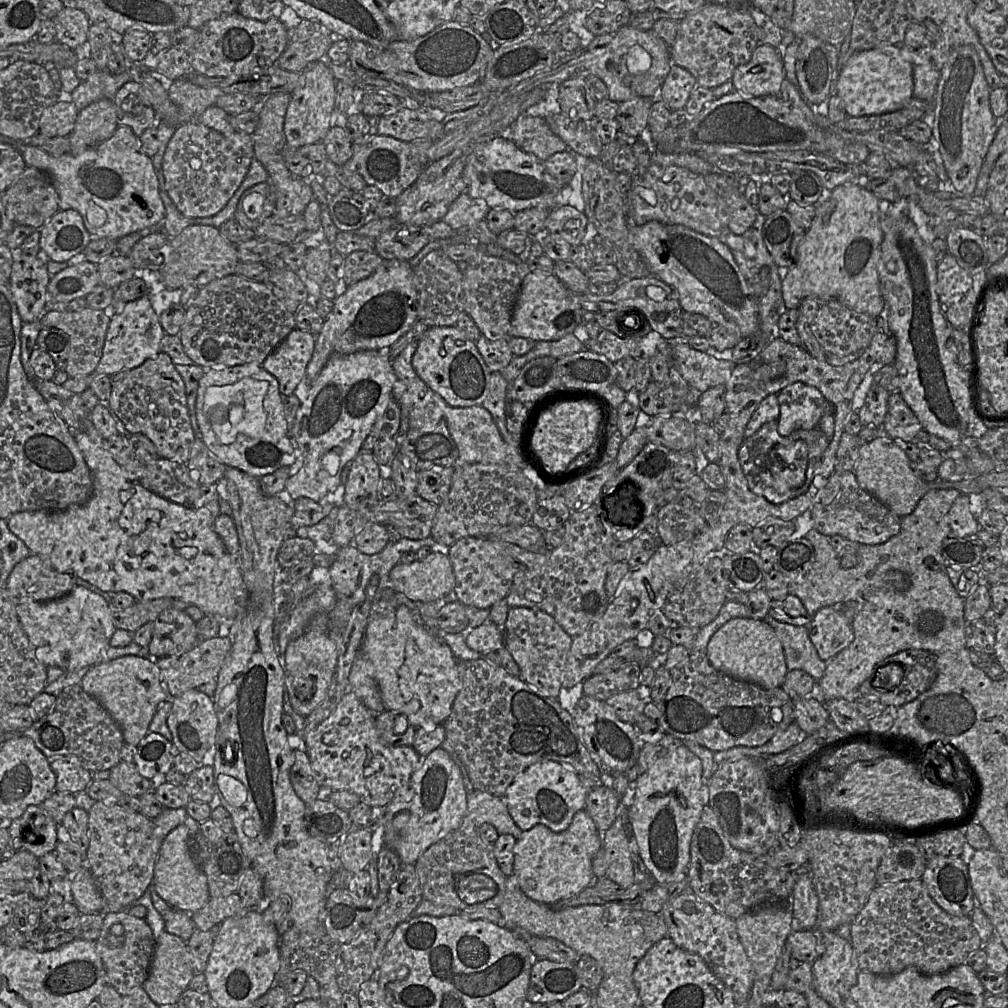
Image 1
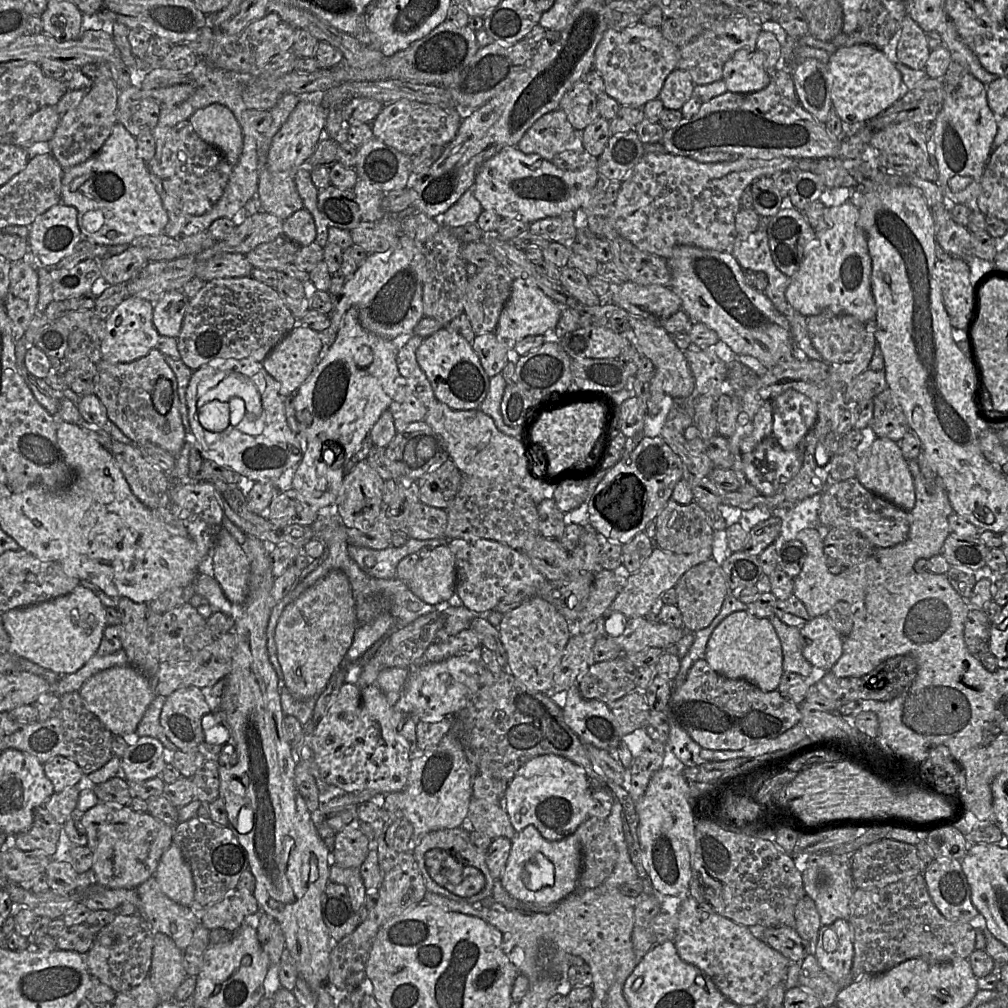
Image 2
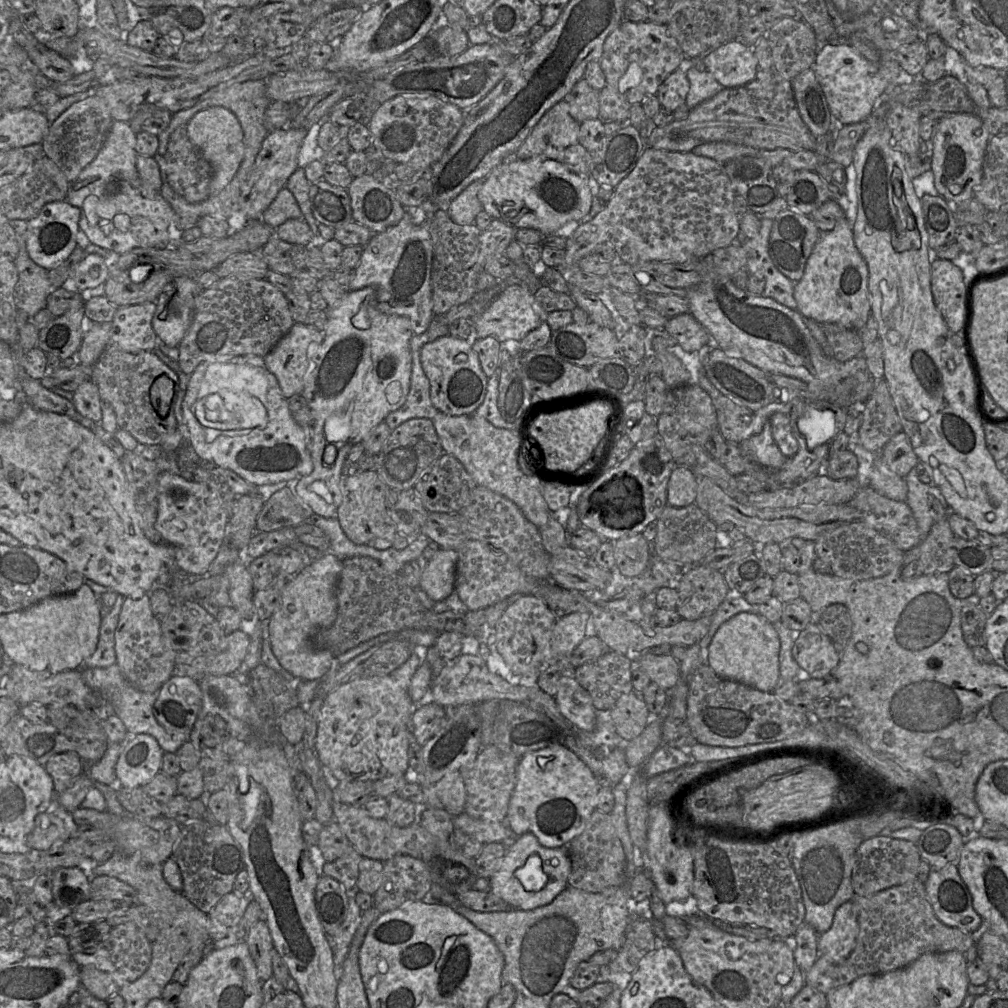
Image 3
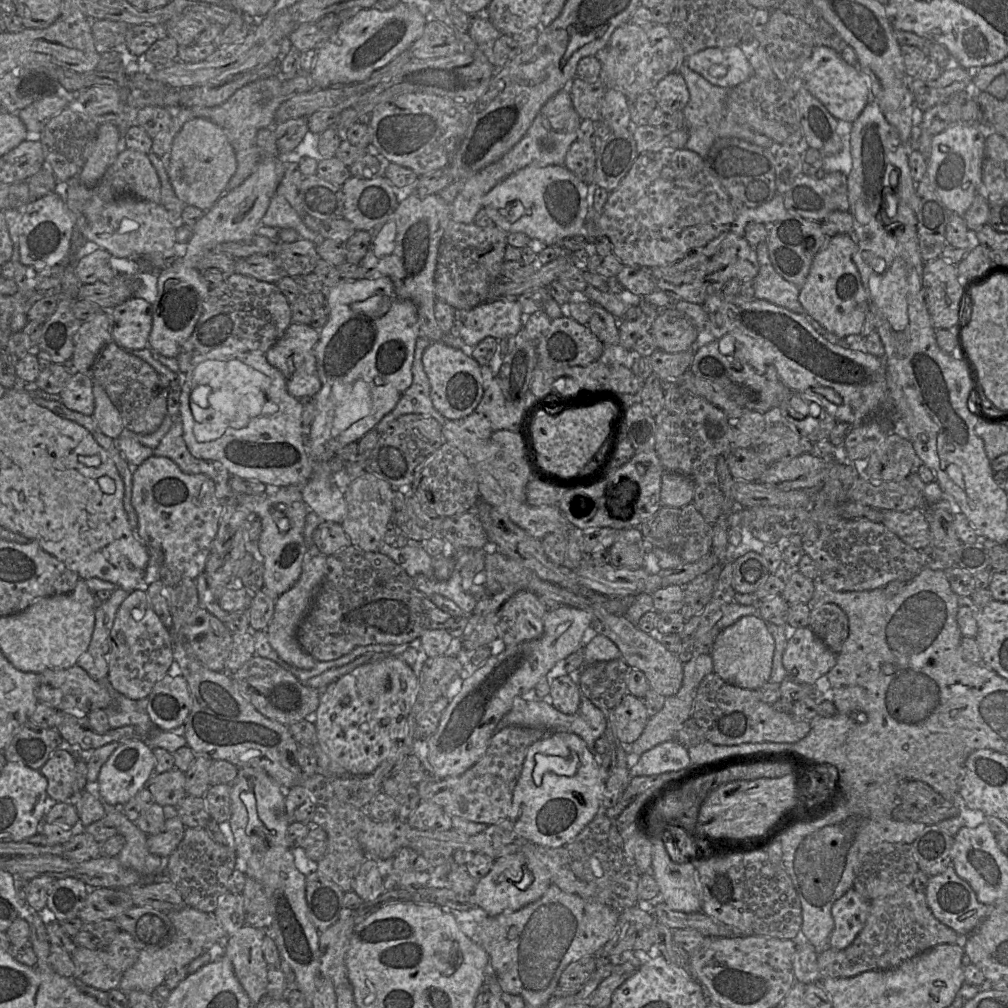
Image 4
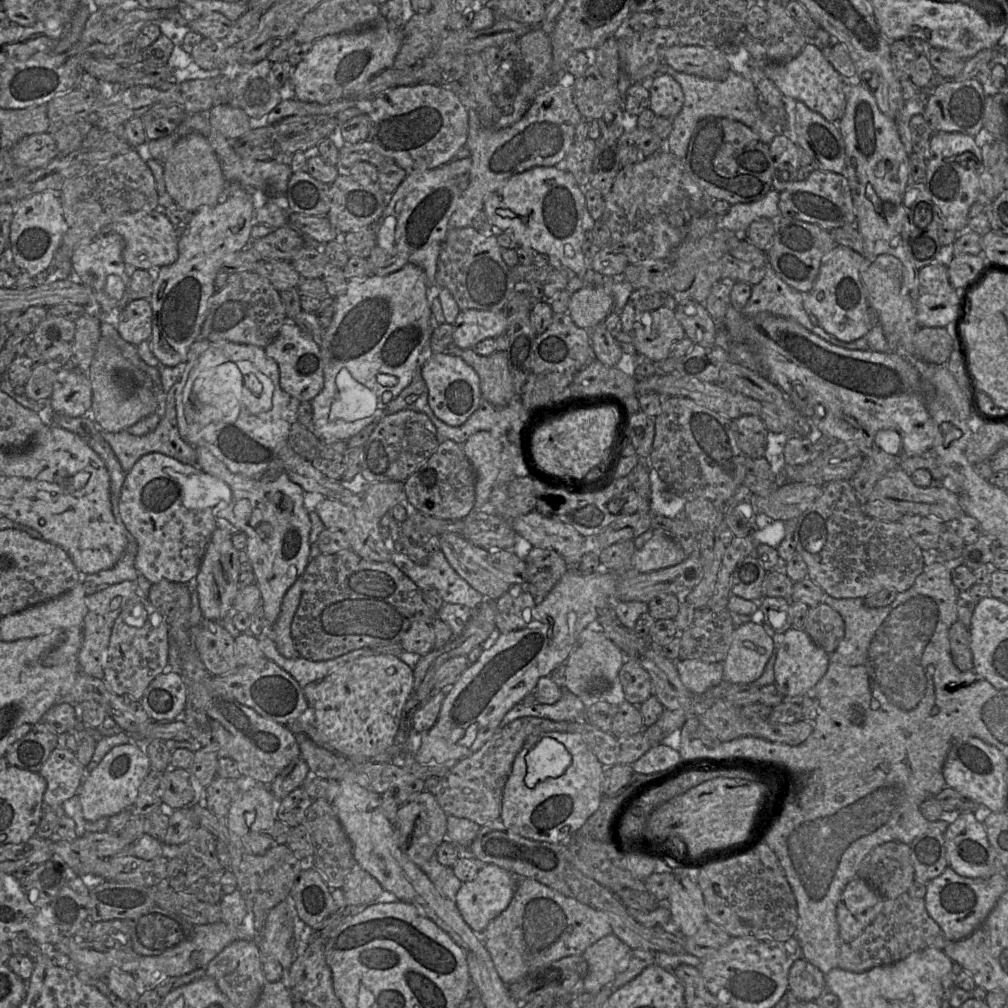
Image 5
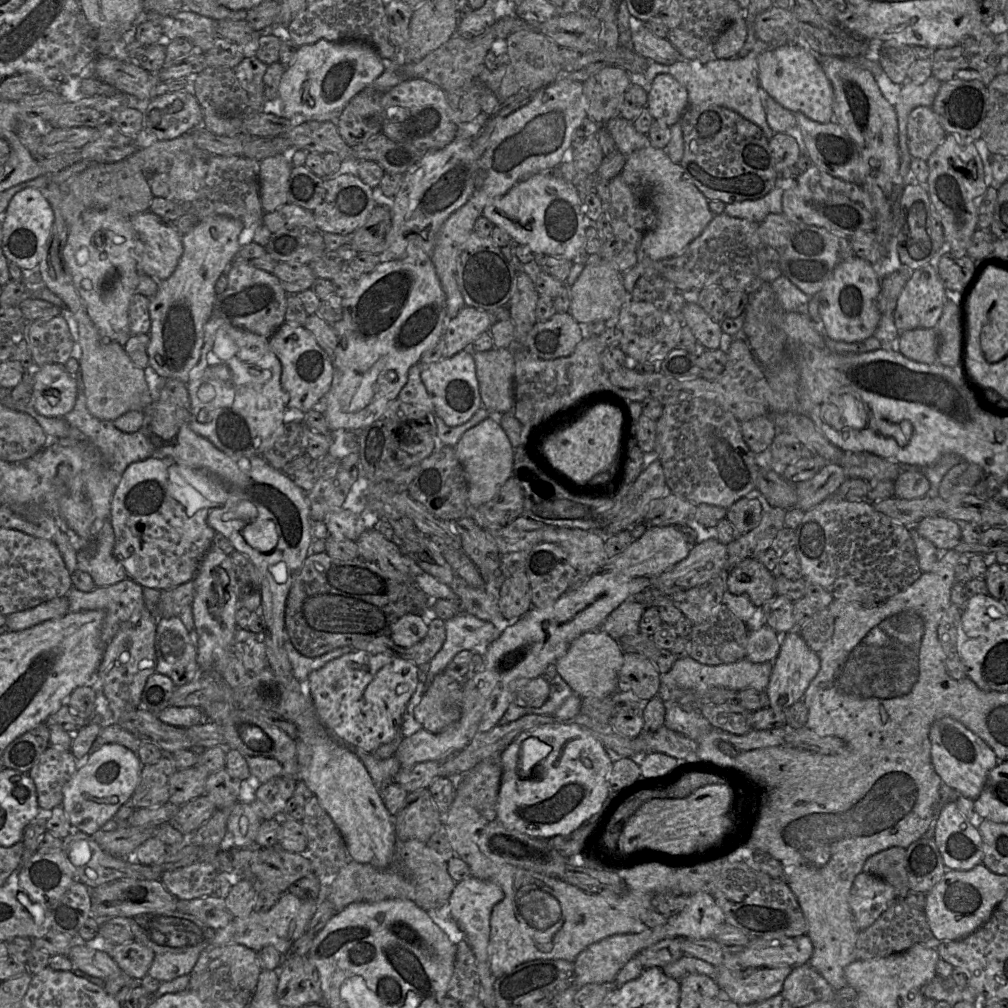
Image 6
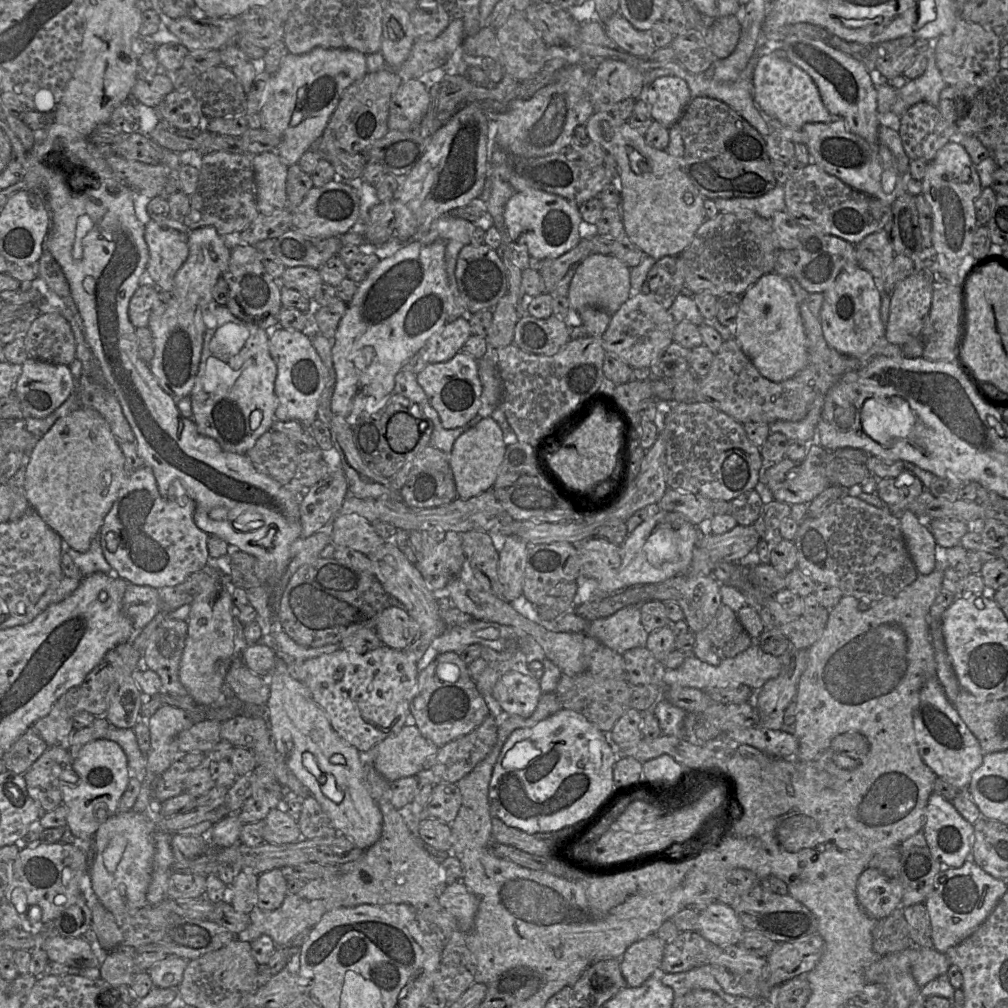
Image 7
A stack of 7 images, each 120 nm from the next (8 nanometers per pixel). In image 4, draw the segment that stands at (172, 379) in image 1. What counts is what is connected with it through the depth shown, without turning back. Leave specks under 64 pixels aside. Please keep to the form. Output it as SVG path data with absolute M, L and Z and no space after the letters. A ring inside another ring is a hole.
M115 342L107 344L99 353L91 368L93 383L98 383L106 392L111 402L119 410L125 428L136 434L151 434L163 422L167 414L168 381L160 376L148 363L119 347Z

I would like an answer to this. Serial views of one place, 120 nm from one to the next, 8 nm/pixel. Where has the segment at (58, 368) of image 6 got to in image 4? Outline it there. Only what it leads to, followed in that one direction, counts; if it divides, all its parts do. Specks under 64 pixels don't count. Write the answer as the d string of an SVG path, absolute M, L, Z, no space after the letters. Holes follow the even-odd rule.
M73 373L60 393L61 402L70 410L93 416L93 380L90 374Z

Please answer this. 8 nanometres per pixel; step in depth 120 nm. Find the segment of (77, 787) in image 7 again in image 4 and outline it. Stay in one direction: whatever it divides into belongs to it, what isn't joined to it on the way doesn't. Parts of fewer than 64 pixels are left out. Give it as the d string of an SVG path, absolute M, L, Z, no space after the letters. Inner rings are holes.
M130 740L122 743L102 766L97 783L99 797L108 806L121 807L140 790L147 787L155 774L156 758L144 741Z

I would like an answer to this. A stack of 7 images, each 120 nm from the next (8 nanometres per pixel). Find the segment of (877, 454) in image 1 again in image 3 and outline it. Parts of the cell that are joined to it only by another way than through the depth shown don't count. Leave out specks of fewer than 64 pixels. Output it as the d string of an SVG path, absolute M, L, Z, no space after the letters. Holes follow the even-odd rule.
M879 454L869 473L868 485L889 499L896 501L906 501L907 499L908 486L905 478L891 471Z

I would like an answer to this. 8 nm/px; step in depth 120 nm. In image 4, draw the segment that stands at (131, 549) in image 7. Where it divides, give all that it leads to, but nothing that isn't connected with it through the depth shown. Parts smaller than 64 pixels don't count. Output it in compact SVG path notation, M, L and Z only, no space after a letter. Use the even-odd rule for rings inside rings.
M161 456L147 458L132 475L131 504L137 514L140 537L162 549L168 568L195 580L206 567L223 511L222 503L216 497L214 481L203 474L184 473L171 459Z

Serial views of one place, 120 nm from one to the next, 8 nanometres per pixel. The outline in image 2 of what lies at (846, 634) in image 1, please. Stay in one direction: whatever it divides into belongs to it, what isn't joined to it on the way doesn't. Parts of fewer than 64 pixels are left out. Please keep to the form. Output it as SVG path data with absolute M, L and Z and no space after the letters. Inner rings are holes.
M826 615L811 618L800 633L803 656L815 667L830 671L843 652L844 638L833 627Z

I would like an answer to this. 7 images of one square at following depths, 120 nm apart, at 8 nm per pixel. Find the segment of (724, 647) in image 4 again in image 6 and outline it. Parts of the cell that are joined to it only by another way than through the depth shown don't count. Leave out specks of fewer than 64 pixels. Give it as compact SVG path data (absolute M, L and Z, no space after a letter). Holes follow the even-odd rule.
M765 624L749 631L745 658L753 663L775 661L780 648L780 635Z

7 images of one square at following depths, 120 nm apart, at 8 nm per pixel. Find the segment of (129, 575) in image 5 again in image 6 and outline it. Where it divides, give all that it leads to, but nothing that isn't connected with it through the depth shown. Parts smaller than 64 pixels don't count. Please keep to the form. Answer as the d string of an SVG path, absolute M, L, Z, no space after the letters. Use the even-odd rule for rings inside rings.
M105 519L90 547L77 551L78 568L87 572L96 587L115 584L126 578L125 571L113 555L114 530Z

